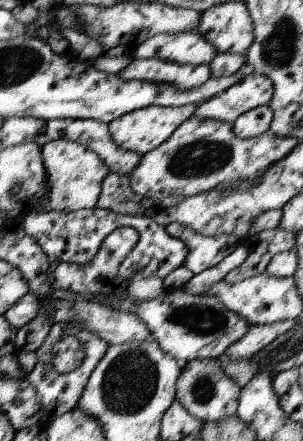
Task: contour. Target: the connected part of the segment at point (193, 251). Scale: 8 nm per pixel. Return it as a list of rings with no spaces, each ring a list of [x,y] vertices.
[[[171,222],[164,226],[171,236],[180,239],[187,246],[188,252],[183,265],[193,275],[213,267],[220,259],[229,255],[240,245],[237,236],[231,234],[202,236],[184,225]]]

